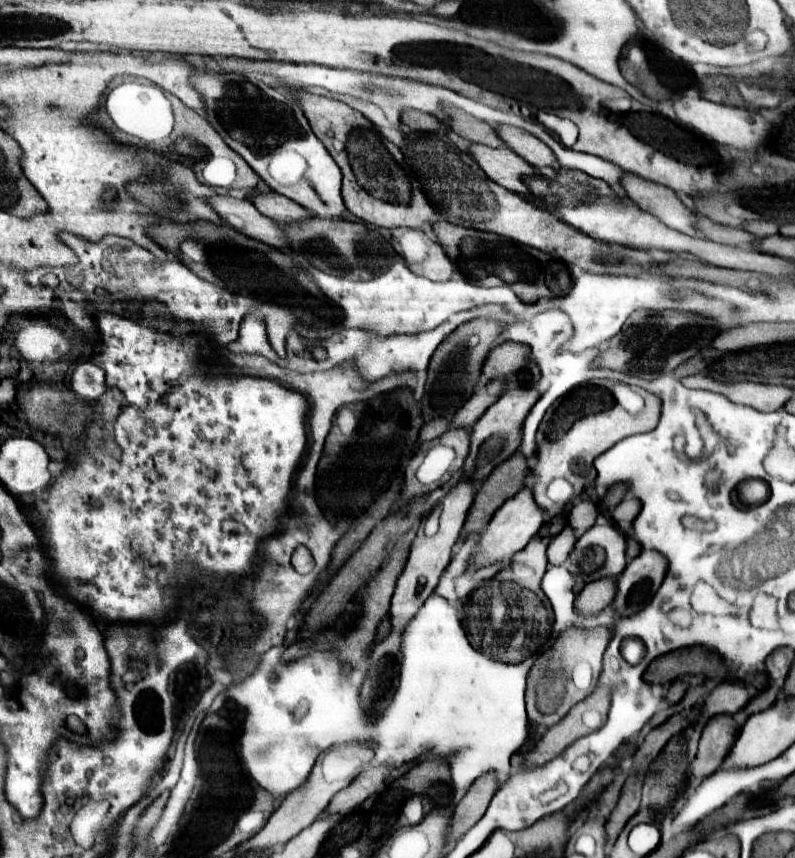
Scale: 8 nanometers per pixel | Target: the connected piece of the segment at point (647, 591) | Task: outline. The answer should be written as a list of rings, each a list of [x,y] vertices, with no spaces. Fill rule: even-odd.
[[[644,550],[636,556],[616,580],[614,616],[634,616],[648,606],[666,576],[666,568],[668,562],[654,550]]]

